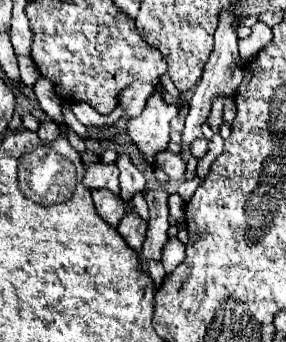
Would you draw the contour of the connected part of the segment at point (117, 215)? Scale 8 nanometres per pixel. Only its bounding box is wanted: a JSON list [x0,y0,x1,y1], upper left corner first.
[92,190,124,226]

